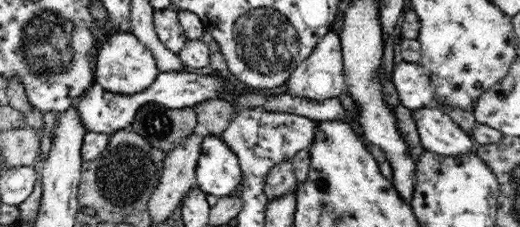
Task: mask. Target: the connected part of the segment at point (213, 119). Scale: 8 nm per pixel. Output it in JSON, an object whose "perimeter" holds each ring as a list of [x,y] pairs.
{"perimeter":[[[212,99],[193,107],[197,114],[197,122],[204,124],[211,135],[222,138],[226,128],[236,112],[234,105],[226,100]]]}

